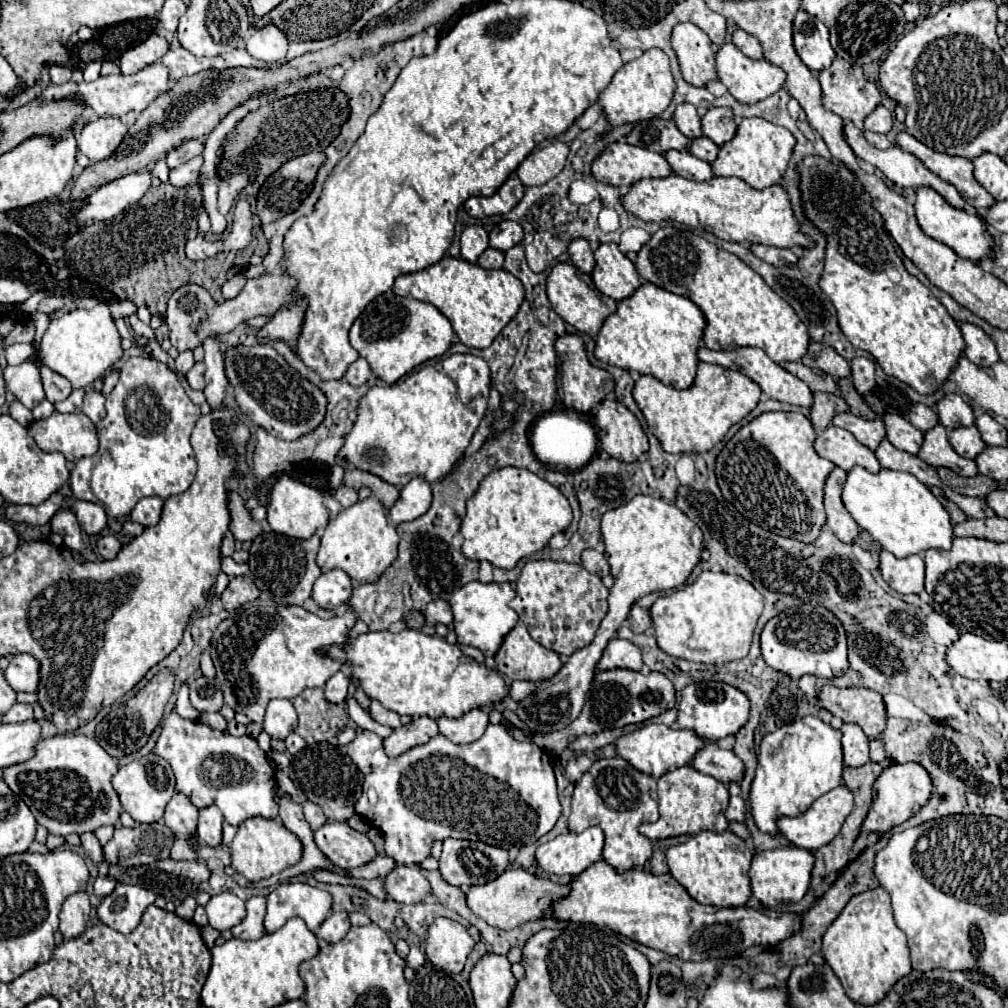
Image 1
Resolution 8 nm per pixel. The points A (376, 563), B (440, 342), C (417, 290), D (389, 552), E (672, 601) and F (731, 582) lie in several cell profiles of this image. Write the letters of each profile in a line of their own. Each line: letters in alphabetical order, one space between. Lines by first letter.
A D
B
C
E F

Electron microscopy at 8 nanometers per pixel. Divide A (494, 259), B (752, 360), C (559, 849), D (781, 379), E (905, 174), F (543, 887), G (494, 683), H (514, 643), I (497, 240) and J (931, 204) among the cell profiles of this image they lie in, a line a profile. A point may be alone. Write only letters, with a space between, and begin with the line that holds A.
A
B D
C
E
F
G
H
I
J

